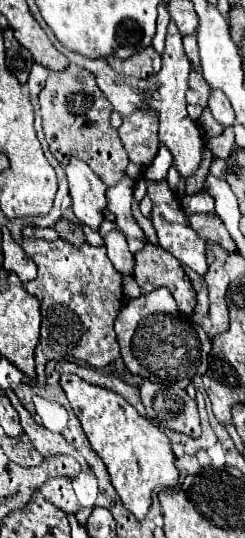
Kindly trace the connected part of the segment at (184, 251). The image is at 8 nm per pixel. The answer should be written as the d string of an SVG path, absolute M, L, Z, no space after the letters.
M158 180L158 182L150 182L148 184L147 195L150 197L154 208L152 208L152 224L158 232L158 240L160 246L170 252L174 258L178 258L180 262L184 262L186 266L190 266L194 272L198 274L206 274L208 272L208 262L206 262L206 240L202 240L190 226L178 198L174 196L174 192L170 190L166 180Z

